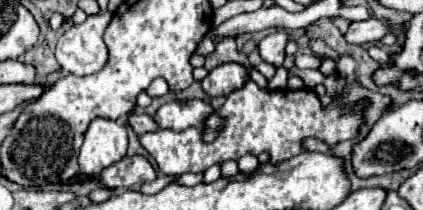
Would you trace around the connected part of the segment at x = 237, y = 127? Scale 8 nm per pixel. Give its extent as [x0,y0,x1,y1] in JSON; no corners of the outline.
[139,81,369,175]

